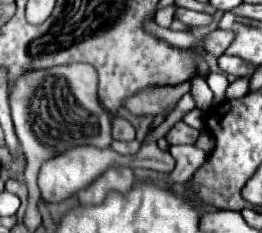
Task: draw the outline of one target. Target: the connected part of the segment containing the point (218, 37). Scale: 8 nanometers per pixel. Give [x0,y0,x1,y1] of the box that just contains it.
[203,30,233,56]

